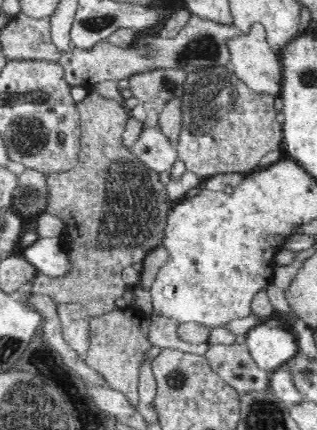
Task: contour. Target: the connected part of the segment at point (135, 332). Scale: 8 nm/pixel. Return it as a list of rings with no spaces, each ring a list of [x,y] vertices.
[[[128,307],[124,310],[115,308],[90,319],[90,345],[84,357],[85,363],[103,375],[107,386],[125,394],[130,404],[135,407],[141,403],[137,393],[140,359],[144,352],[153,346],[147,340],[150,318],[135,307]]]

